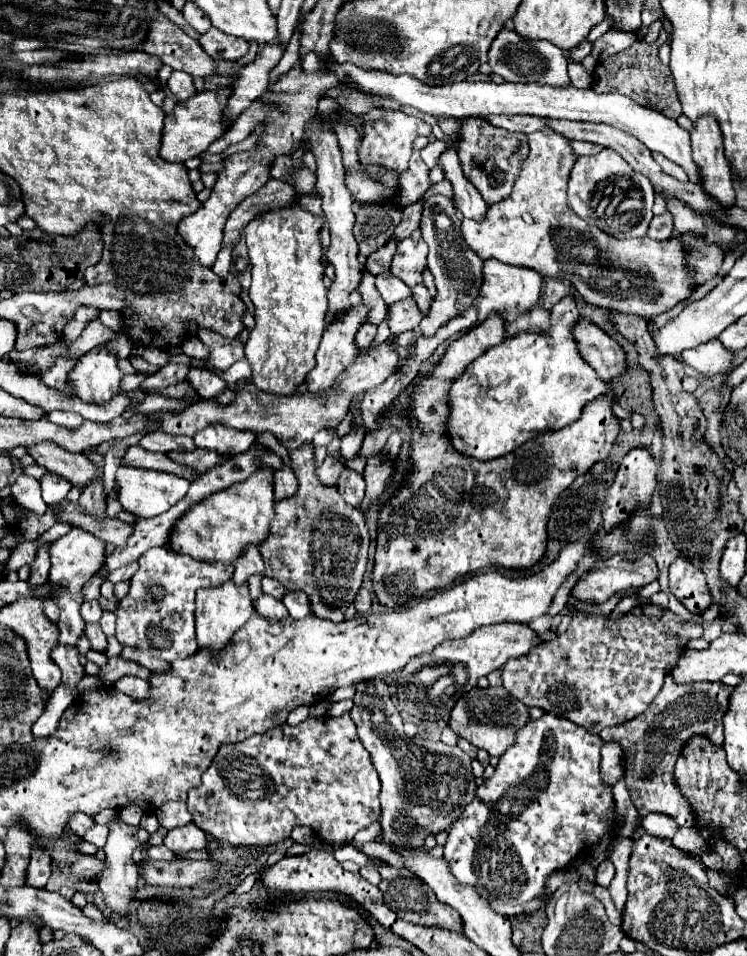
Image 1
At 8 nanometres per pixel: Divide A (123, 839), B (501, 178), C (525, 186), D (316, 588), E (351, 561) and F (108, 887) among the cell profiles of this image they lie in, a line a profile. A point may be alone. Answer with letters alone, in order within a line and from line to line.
A F
B
C
D E

